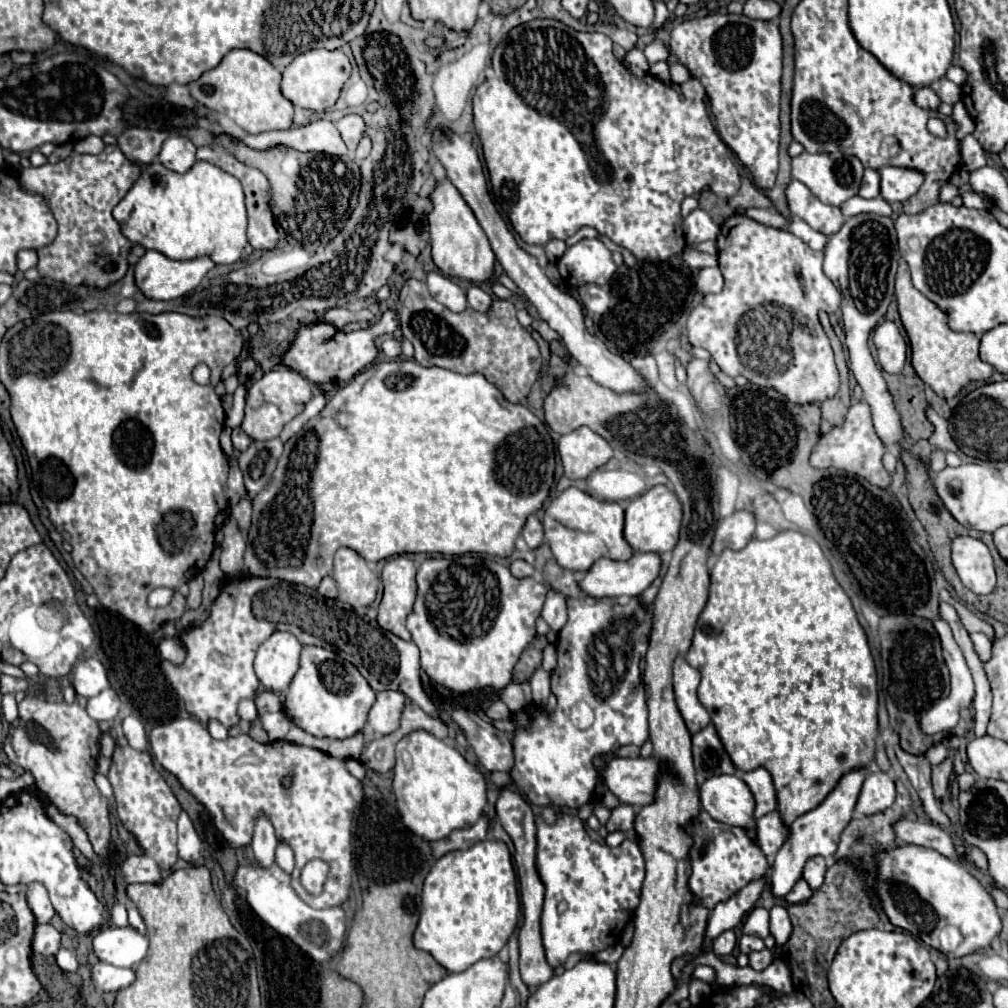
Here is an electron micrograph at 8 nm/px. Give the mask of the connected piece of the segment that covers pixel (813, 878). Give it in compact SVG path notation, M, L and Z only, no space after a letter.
M810 857L804 865L804 879L810 885L810 889L818 889L824 881L824 873L826 873L826 859L824 857Z

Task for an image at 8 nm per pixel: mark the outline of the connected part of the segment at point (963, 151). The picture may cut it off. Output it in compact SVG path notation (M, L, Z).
M966 135L960 143L960 155L962 155L962 169L974 171L986 165L986 155L980 143L974 139L974 135Z

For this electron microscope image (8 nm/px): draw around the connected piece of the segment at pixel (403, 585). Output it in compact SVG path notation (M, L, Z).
M398 555L386 561L382 571L384 597L378 605L378 625L384 631L410 641L406 629L406 617L412 613L416 601L416 567L406 555Z

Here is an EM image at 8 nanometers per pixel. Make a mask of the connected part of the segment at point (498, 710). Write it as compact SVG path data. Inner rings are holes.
M496 701L496 703L492 703L492 707L488 707L486 715L492 721L496 721L496 719L510 719L510 709L502 701Z

